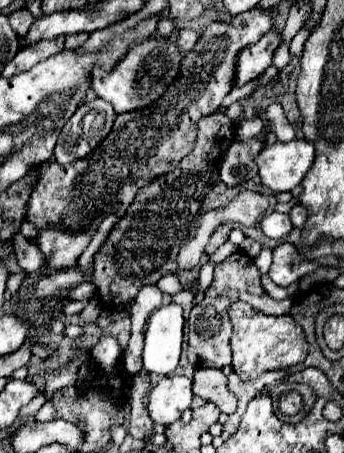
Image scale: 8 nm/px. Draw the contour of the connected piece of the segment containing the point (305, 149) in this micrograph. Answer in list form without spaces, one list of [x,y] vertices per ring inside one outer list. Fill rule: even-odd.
[[[292,139],[288,143],[276,141],[274,145],[266,145],[254,161],[266,189],[274,195],[292,191],[302,183],[306,171],[314,163],[314,145],[304,139]]]

